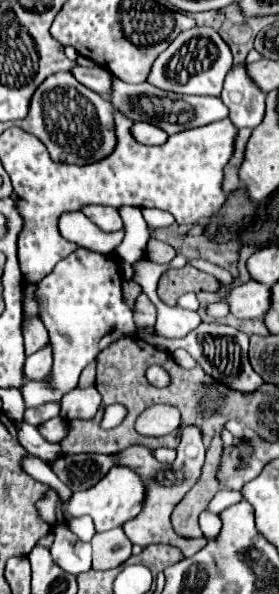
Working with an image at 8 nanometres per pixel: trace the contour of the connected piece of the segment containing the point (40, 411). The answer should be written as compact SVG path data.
M49 402L49 404L41 404L37 408L27 408L23 422L27 424L43 424L53 416L59 416L61 412L61 402Z

